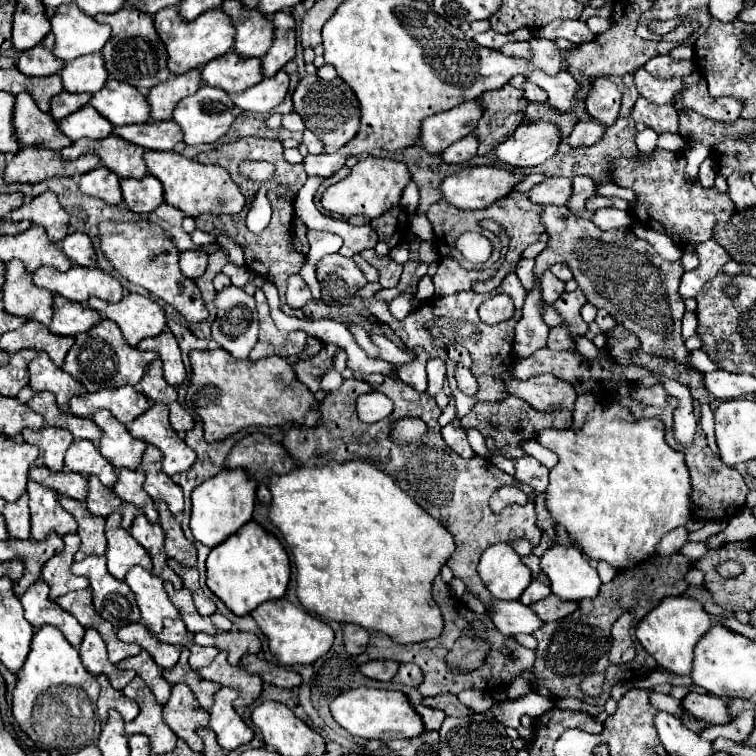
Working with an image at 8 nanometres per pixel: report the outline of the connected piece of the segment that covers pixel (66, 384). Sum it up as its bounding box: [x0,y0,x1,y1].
[28,352,86,412]

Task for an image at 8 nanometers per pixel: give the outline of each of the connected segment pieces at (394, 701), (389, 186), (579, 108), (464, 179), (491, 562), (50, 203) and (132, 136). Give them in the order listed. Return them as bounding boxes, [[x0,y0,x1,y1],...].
[[330,688,424,740],[320,156,412,218],[528,70,592,120],[440,166,522,210],[478,544,532,600],[10,192,68,242],[114,122,182,150]]

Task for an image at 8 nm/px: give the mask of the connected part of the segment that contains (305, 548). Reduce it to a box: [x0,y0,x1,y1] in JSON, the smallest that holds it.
[270,462,452,644]

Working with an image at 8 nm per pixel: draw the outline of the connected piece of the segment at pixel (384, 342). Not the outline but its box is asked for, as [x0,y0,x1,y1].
[368,334,412,364]

